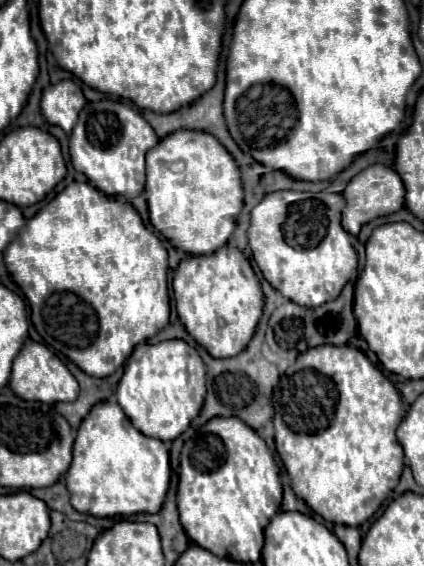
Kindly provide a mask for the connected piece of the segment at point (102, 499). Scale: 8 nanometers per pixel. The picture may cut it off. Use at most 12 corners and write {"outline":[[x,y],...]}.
{"outline":[[114,401],[82,421],[66,473],[94,517],[158,513],[168,449]]}

